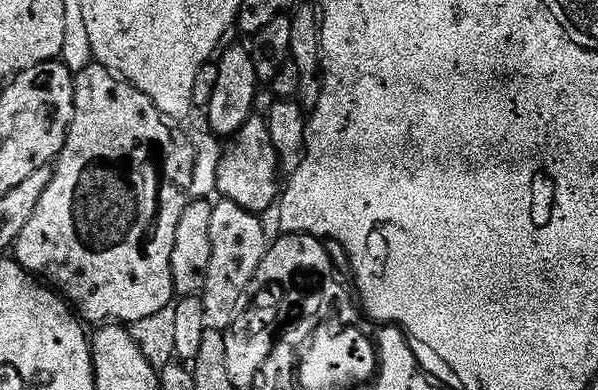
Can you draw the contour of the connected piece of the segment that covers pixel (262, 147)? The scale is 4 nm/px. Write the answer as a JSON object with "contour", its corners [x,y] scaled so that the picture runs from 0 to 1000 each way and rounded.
{"contour":[[[433,292],[413,305],[410,323],[378,362],[363,426],[363,467],[360,492],[373,500],[375,515],[395,533],[406,533],[415,549],[446,544],[462,531],[470,500],[470,423],[467,397],[457,374],[457,354],[450,354],[445,305]]]}

